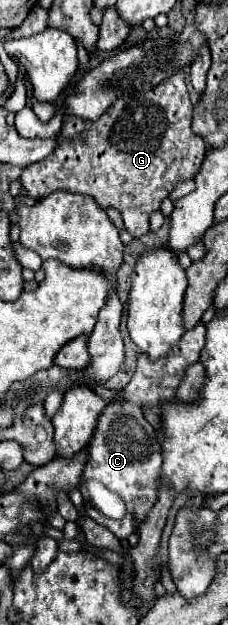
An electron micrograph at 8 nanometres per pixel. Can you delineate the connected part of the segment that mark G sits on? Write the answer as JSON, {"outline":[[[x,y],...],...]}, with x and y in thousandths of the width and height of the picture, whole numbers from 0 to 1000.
{"outline":[[[772,115],[763,125],[737,125],[649,150],[526,157],[412,195],[360,195],[351,189],[281,189],[281,202],[254,214],[254,234],[206,253],[149,259],[105,269],[88,288],[123,314],[140,317],[202,317],[237,304],[289,304],[333,310],[386,310],[412,323],[465,336],[509,333],[526,336],[553,368],[614,381],[649,365],[649,349],[667,339],[702,336],[719,317],[737,317],[763,291],[798,285],[842,285],[886,262],[904,246],[904,227],[842,211],[842,163],[825,157],[807,118]]]}

